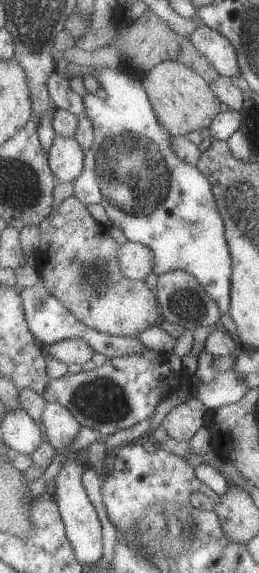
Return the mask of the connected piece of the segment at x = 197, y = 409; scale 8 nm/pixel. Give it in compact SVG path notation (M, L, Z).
M197 395L169 411L161 424L176 441L188 441L205 424L207 407Z

